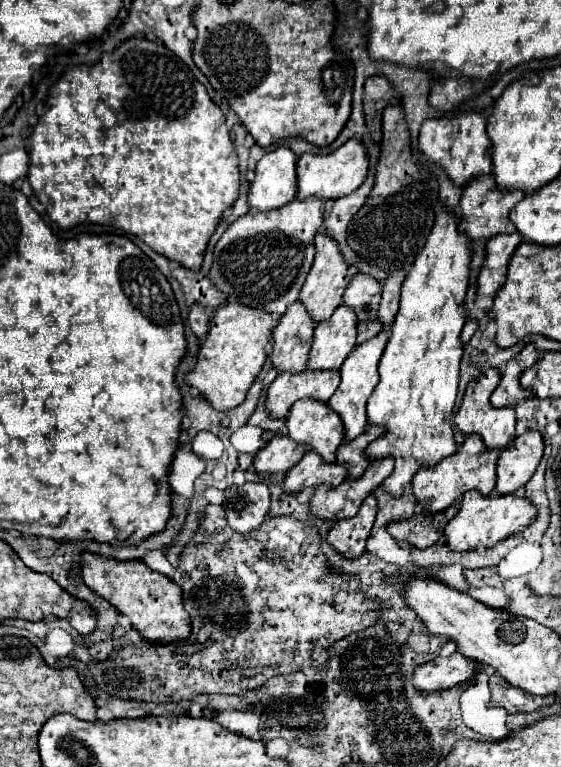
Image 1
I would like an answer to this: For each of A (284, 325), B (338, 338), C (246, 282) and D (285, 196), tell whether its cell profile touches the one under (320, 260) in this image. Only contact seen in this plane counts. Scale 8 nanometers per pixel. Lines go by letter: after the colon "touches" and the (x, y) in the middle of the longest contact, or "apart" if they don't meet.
A: touches (307, 311)
B: touches (330, 316)
C: touches (311, 263)
D: apart

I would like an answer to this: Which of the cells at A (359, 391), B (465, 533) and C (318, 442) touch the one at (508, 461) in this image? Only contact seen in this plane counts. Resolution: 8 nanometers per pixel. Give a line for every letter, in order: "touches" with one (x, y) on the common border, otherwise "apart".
A: apart
B: touches (503, 495)
C: apart

